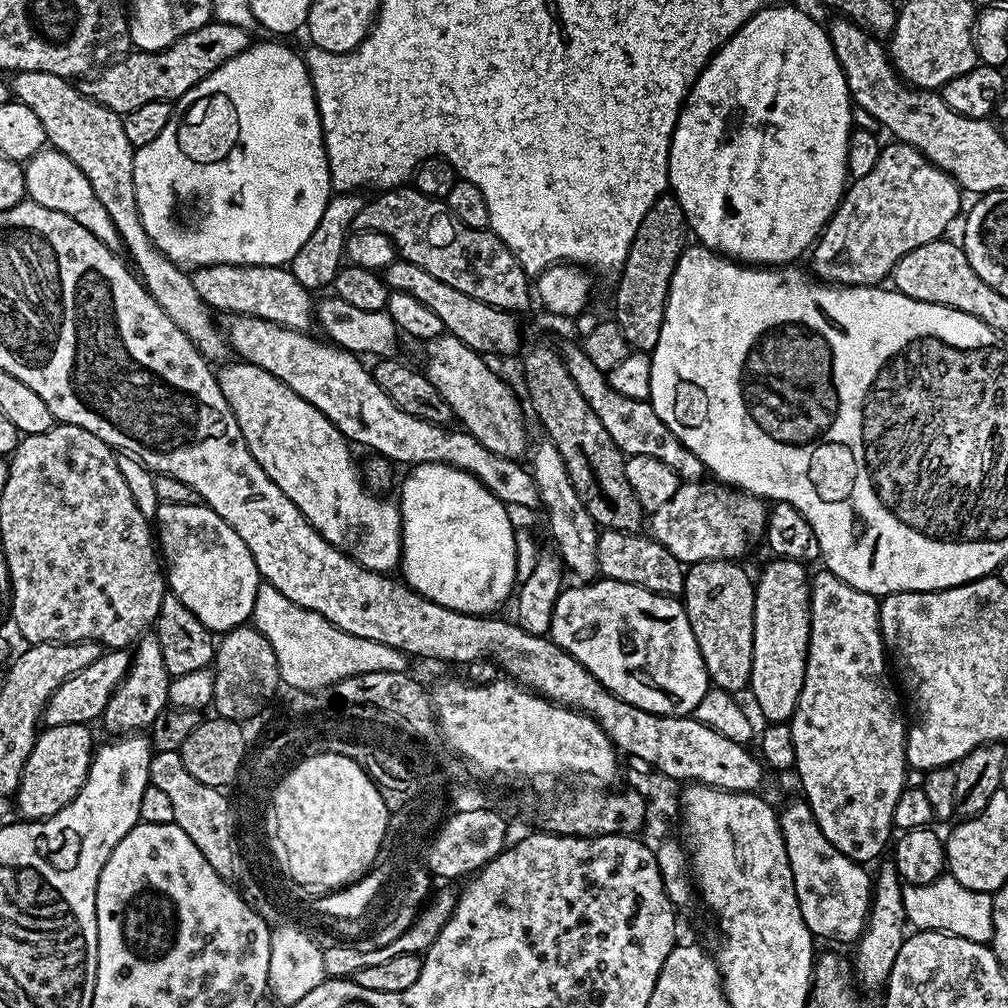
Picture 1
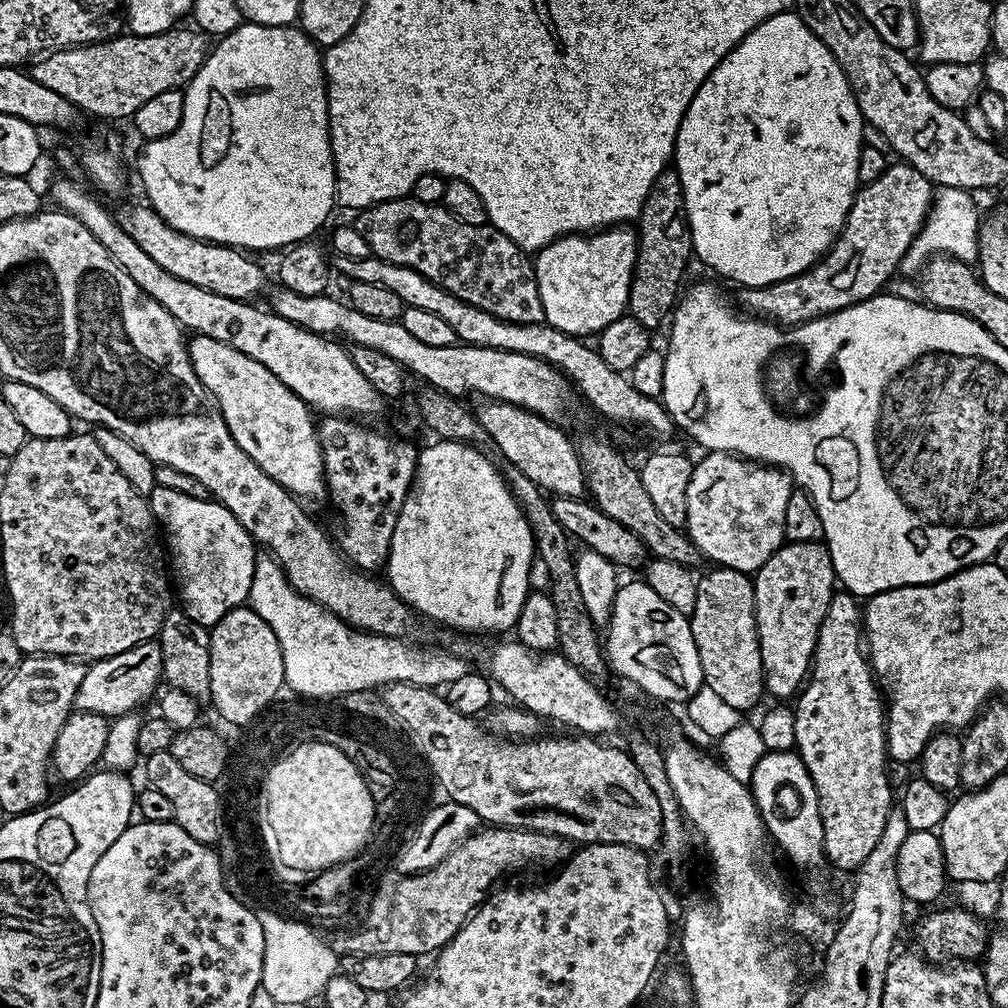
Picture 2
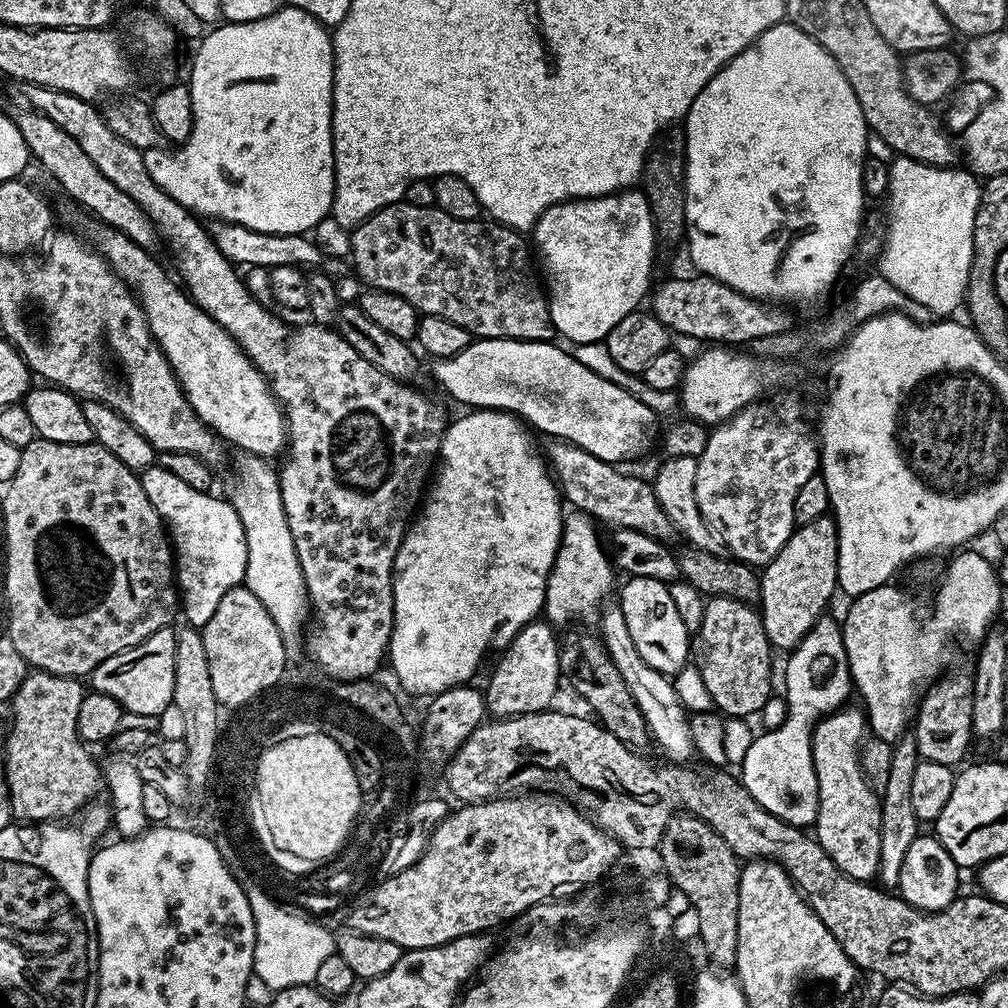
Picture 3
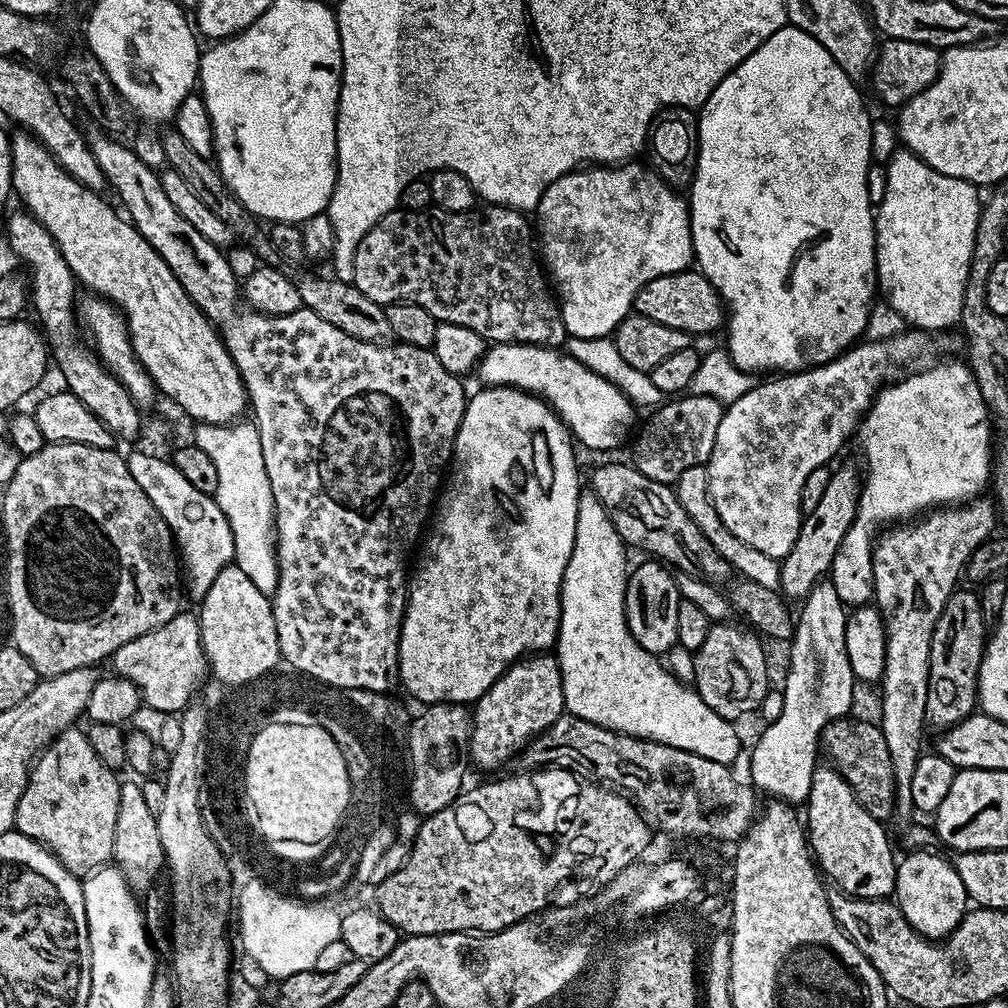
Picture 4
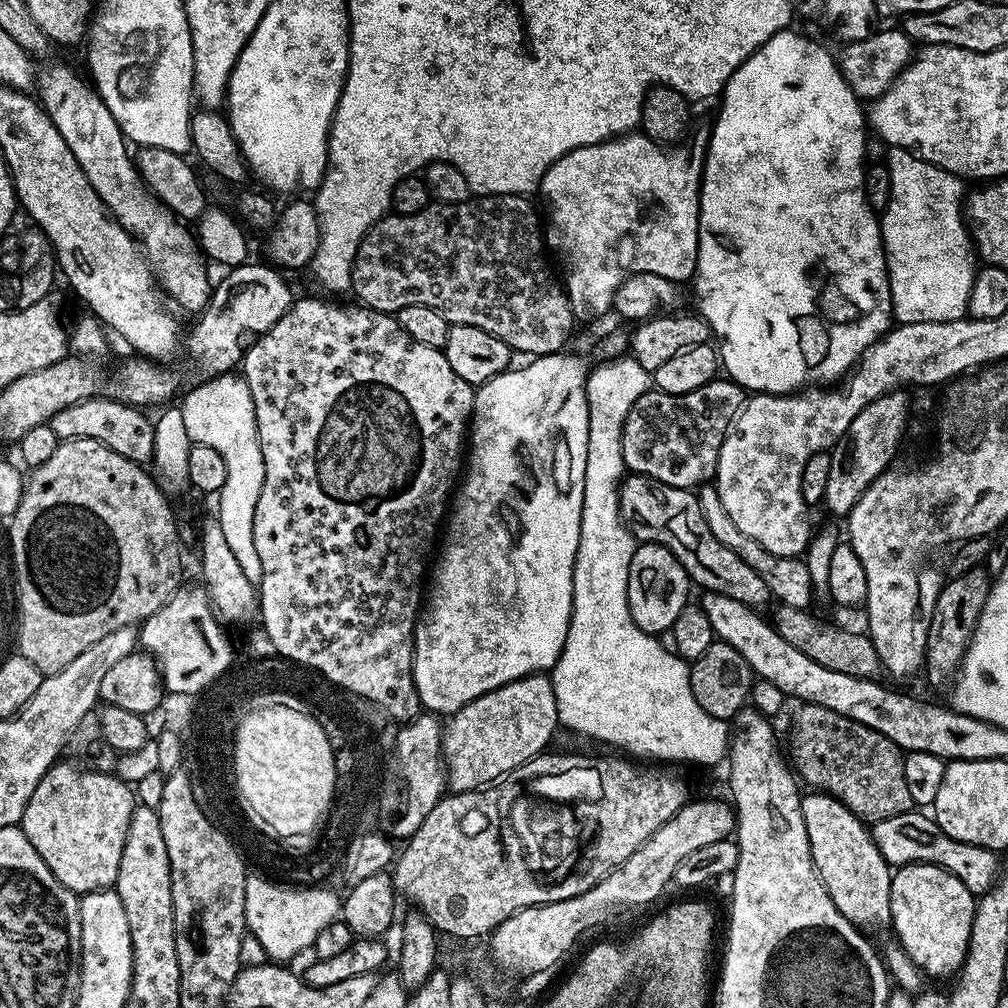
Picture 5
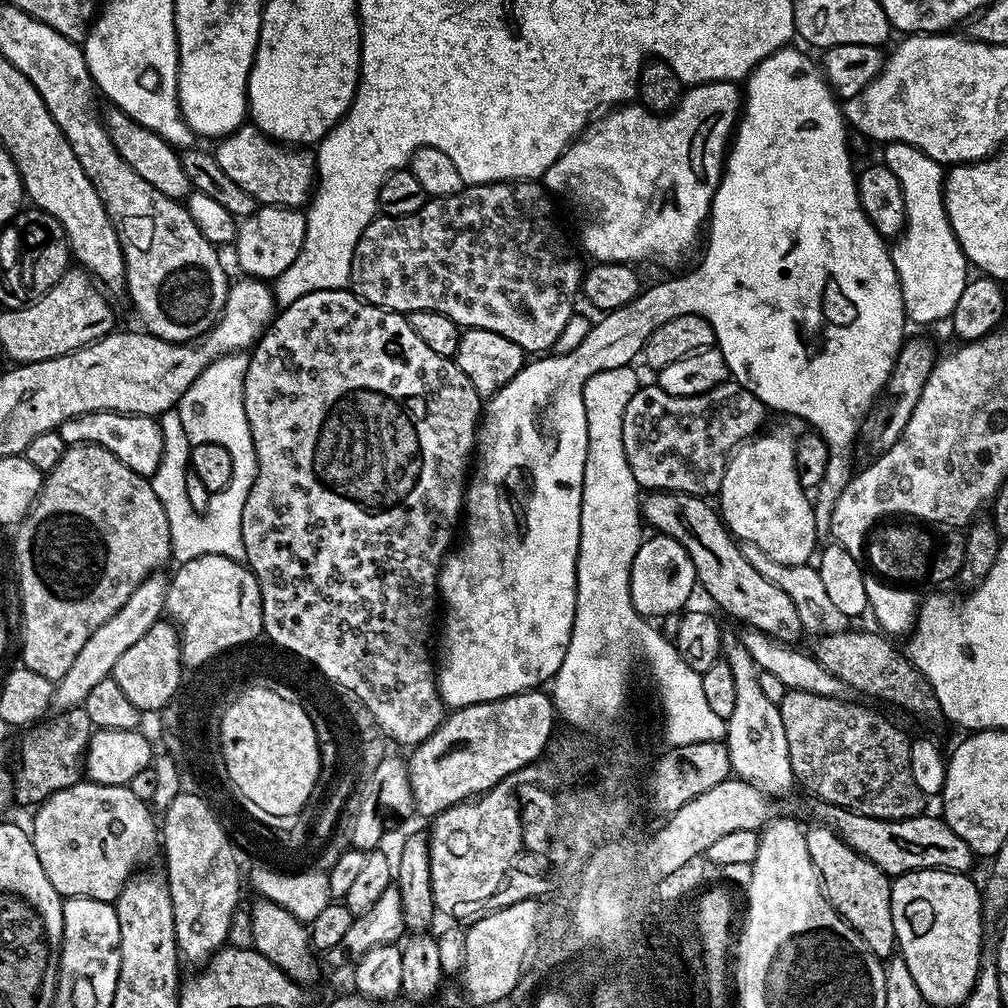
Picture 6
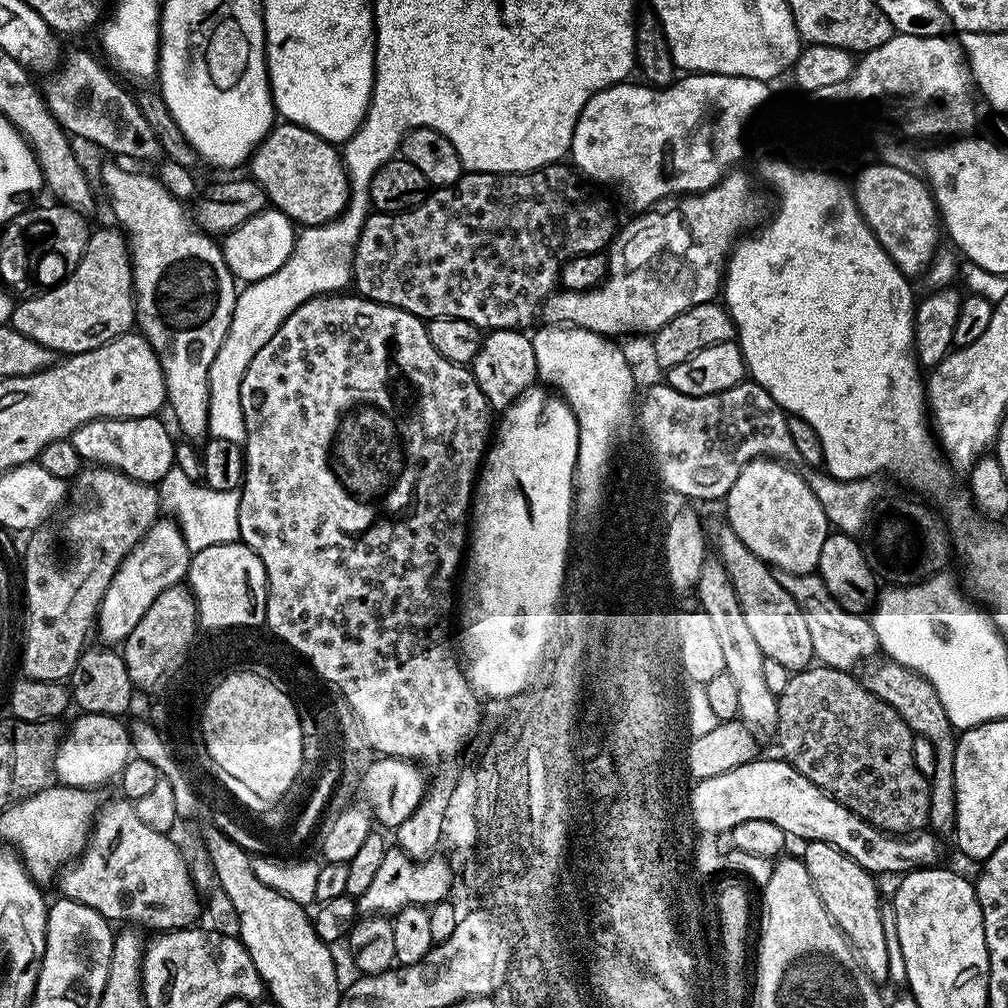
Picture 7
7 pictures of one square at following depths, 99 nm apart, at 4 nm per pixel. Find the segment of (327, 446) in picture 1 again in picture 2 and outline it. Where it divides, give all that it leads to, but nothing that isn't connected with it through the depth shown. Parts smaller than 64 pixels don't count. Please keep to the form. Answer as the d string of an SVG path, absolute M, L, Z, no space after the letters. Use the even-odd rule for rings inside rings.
M196 334L187 341L187 345L188 357L194 366L194 374L198 374L202 386L216 401L216 406L220 409L230 434L234 434L234 442L238 442L238 446L242 446L242 450L246 450L246 454L250 454L250 458L254 458L257 466L271 480L278 482L293 496L305 498L304 496L321 495L323 497L326 492L324 459L320 449L318 424L315 419L312 421L313 413L308 405L299 396L295 396L277 376L270 374L270 370L266 370L266 366L262 366L262 362L254 362L254 358L250 358L214 338Z

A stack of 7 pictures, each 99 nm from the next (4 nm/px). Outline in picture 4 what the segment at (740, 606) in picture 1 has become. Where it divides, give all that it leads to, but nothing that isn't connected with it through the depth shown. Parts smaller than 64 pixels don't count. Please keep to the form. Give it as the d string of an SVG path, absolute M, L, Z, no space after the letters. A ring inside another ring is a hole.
M713 623L702 646L698 646L694 654L694 689L714 713L736 722L768 696L768 656L764 653L765 641L755 631L732 623Z

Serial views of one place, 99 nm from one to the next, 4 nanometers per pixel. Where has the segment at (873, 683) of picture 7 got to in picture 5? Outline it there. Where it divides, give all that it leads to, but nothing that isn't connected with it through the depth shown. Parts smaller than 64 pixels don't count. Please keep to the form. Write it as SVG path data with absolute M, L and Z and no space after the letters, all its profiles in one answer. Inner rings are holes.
M777 603L776 613L770 616L773 628L790 642L797 650L802 650L814 662L826 666L830 670L838 670L842 674L850 674L858 678L875 680L881 675L882 665L878 656L878 650L874 650L872 640L863 631L847 632L844 628L819 628L812 621L811 611L803 608L795 608L789 604Z

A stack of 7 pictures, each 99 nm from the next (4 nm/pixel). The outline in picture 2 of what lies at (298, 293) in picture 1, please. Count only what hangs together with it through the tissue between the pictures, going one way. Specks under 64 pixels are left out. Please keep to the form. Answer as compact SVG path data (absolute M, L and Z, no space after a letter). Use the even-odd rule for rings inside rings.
M143 203L119 213L121 226L174 278L182 278L182 282L190 282L194 286L202 286L202 290L210 290L214 294L222 294L226 298L251 301L264 288L264 272L251 260L251 255L241 249L229 248L227 244L212 244L209 240L195 240L171 228L161 216Z

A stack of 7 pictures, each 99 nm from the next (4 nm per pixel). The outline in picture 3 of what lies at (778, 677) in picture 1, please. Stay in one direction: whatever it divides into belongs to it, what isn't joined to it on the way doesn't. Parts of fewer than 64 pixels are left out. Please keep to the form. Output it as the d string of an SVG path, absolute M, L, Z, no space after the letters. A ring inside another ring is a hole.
M831 515L814 518L814 522L799 525L793 531L786 546L778 550L778 554L768 564L763 565L758 589L758 611L764 622L764 629L768 635L768 643L773 649L792 650L802 642L804 636L814 626L827 608L828 599L837 595L836 571L838 570L838 530L836 521Z

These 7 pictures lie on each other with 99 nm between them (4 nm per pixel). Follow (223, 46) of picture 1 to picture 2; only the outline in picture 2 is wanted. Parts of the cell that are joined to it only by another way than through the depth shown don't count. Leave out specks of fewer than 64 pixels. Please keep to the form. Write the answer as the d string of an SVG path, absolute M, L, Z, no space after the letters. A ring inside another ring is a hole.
M175 26L149 36L121 34L99 44L52 50L31 65L30 75L46 90L62 94L81 113L89 112L104 120L127 121L150 98L171 88L183 89L204 65L210 51L209 37L189 27Z

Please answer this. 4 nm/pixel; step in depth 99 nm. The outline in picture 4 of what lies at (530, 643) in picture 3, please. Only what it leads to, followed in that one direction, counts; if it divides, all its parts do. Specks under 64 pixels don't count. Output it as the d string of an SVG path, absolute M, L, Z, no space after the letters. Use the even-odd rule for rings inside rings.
M532 654L510 665L494 682L494 686L490 686L490 690L486 690L480 699L475 701L475 708L476 713L474 710L470 716L471 737L468 742L471 763L473 765L476 763L480 768L500 768L512 755L515 757L523 753L528 747L529 740L546 731L559 716L565 715L560 661L552 654Z

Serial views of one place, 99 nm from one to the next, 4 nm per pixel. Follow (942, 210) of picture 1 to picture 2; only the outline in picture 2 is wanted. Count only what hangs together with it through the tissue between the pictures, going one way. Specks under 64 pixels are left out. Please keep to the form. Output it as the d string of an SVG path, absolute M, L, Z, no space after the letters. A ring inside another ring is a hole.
M907 162L891 163L882 174L882 178L874 178L874 182L863 185L857 191L854 202L848 211L844 228L832 243L828 253L820 257L815 266L807 268L806 271L794 278L786 278L777 284L767 284L757 288L741 287L739 289L741 304L739 307L745 313L761 320L775 322L781 326L791 326L817 320L820 316L828 316L831 312L840 312L843 308L861 304L863 300L881 295L883 288L880 287L895 274L896 268L898 272L902 258L928 217L933 199L934 186L924 175L919 174L918 170L914 170Z

